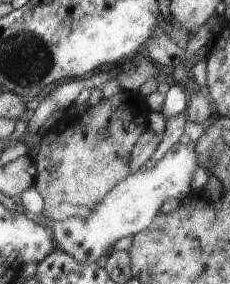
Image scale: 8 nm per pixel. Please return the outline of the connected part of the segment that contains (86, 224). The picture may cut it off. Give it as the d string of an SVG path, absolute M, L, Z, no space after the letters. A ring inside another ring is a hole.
M175 143L166 155L154 165L134 171L126 180L116 184L91 213L90 217L70 217L64 221L46 220L42 215L37 217L42 224L55 235L58 249L75 257L80 263L92 263L106 256L109 249L128 235L135 236L140 231L148 229L151 220L159 215L160 207L166 199L184 199L194 192L191 181L195 171L201 166L199 153L188 149L186 144Z

